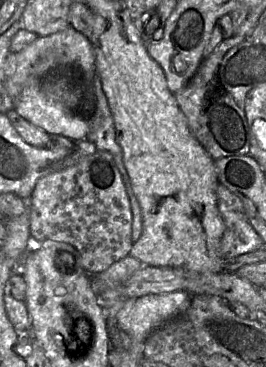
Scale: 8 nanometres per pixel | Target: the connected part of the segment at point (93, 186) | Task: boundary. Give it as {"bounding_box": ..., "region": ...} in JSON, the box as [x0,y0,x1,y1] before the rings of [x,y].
{"bounding_box":[26,151,132,275],"region":[[[96,151],[78,163],[41,177],[26,201],[30,213],[31,246],[46,240],[70,244],[80,254],[82,267],[97,275],[122,260],[132,247],[132,211],[122,176],[113,156],[107,151]]]}

